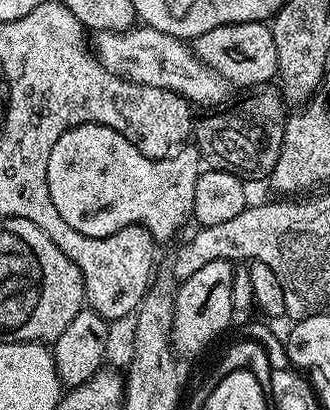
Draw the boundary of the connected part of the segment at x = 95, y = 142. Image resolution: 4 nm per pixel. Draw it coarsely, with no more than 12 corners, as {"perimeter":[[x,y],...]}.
{"perimeter":[[110,126],[54,142],[46,182],[66,226],[124,216],[157,245],[189,223],[202,157],[155,160]]}

